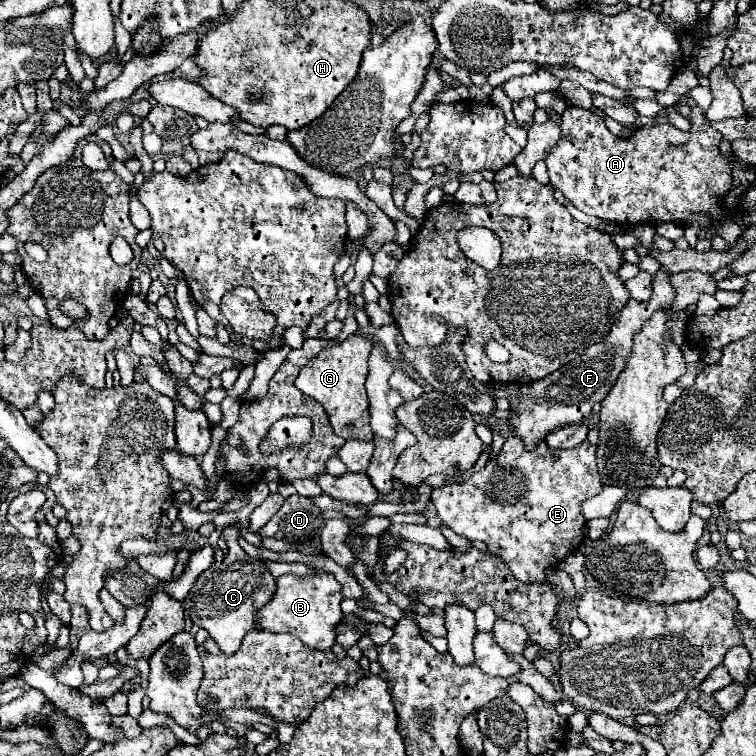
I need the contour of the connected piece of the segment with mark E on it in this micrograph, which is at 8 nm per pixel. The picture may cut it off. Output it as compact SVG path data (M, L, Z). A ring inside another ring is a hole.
M510 436L498 454L500 458L488 462L464 484L436 486L430 500L446 526L468 540L484 542L494 556L504 560L516 580L526 584L546 582L546 570L564 560L566 554L576 552L584 540L586 518L582 516L580 504L602 490L594 452L596 446L588 442L570 450L554 450L542 442L534 452L526 452L524 444L516 436Z

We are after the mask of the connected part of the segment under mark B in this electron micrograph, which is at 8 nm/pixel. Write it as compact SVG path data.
M314 568L314 572L316 574L304 578L296 574L280 576L276 580L278 590L274 598L258 610L256 628L270 632L286 632L300 638L306 646L314 650L330 650L336 644L336 626L344 616L340 610L340 602L344 598L342 586L332 574L320 568Z

